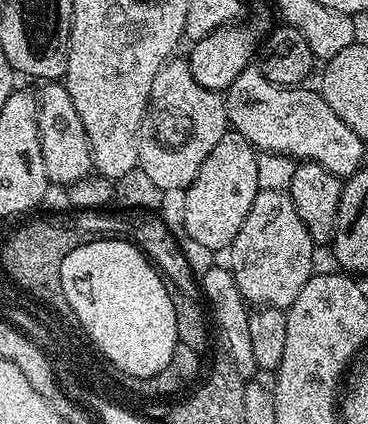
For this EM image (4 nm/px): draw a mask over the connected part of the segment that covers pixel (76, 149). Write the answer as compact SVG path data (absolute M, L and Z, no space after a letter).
M48 80L36 94L36 115L38 116L38 132L42 144L42 164L46 164L46 176L49 183L56 182L61 188L73 186L87 174L93 173L92 149L86 136L86 128L82 128L82 116L74 109L74 100L70 100L70 92L59 81Z

